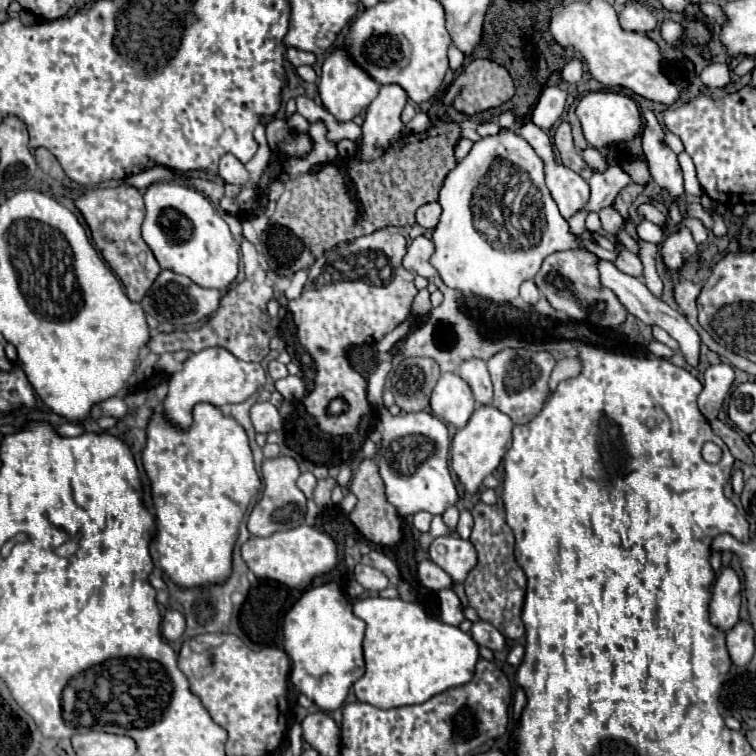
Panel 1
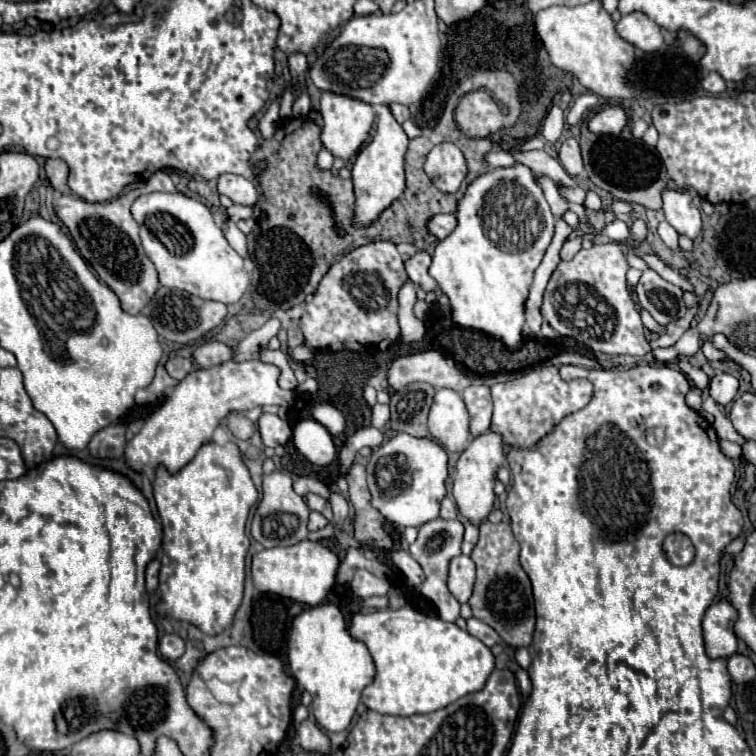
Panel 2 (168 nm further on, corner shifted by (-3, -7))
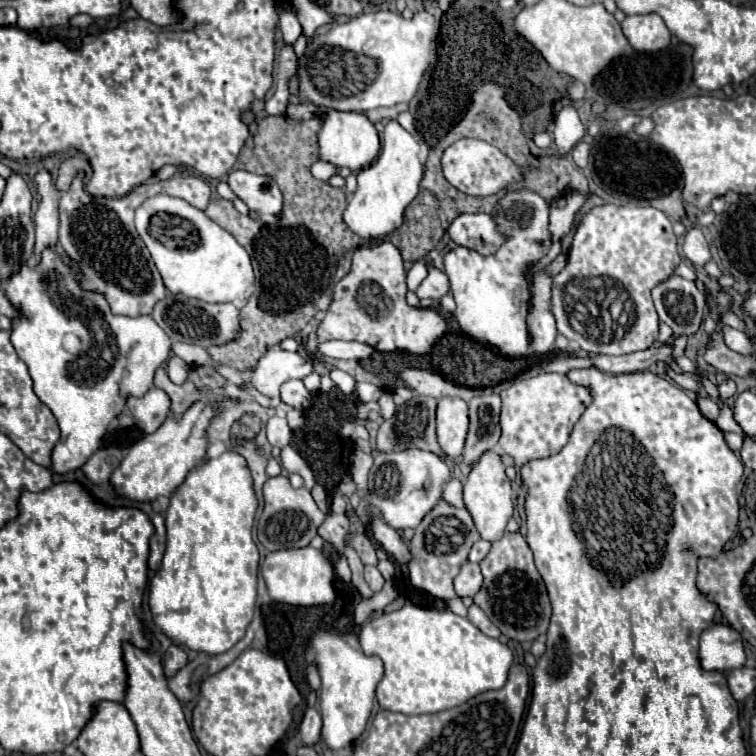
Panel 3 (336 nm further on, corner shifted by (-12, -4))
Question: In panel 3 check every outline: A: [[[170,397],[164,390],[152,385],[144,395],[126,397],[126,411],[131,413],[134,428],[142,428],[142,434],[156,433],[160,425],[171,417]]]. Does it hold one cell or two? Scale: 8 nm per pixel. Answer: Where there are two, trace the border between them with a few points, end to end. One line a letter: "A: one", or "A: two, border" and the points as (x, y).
A: one

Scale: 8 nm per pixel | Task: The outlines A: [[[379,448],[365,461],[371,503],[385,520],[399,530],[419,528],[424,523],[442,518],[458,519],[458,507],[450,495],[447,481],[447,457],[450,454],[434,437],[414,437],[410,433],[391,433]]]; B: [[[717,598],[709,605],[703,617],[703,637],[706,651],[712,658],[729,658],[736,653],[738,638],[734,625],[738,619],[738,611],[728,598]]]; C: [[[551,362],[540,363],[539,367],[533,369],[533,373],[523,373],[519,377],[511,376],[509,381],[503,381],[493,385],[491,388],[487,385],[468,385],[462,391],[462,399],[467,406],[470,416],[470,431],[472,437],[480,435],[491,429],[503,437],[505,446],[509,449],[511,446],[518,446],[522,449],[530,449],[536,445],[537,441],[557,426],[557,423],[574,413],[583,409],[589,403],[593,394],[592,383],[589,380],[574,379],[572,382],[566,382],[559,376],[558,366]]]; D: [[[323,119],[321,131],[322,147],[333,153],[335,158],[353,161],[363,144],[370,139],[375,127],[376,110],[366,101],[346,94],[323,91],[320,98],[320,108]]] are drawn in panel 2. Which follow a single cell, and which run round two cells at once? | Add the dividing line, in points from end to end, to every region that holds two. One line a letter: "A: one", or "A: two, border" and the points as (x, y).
A: two, border (449, 495), (440, 502), (440, 517)
B: one
C: two, border (490, 388), (491, 408), (490, 428)
D: one

